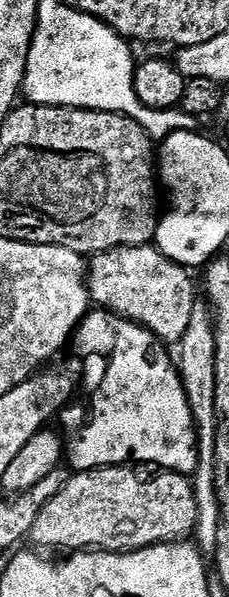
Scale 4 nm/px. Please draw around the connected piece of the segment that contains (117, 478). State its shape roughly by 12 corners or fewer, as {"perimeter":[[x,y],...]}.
{"perimeter":[[84,469],[36,515],[46,549],[134,553],[189,538],[185,473]]}

